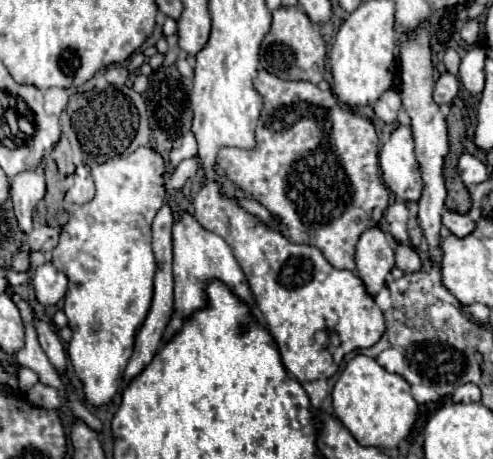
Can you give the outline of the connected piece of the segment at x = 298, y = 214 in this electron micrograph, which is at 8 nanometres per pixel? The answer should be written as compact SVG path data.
M260 70L258 76L254 78L254 90L264 98L264 108L262 114L258 118L258 126L256 126L256 146L250 150L244 148L220 148L218 150L218 166L224 170L224 174L244 192L250 194L256 202L260 202L266 210L270 210L272 218L266 222L266 226L282 232L282 236L286 236L290 242L294 244L310 244L322 250L322 254L326 256L326 260L338 268L338 270L354 270L354 252L356 252L356 242L362 236L362 232L366 232L366 228L374 228L382 222L382 214L388 206L388 188L384 186L382 178L380 178L380 166L378 166L378 134L374 124L364 118L354 114L348 106L342 106L336 96L332 94L332 90L320 90L318 86L310 84L310 82L288 82L288 80L280 80L274 74Z

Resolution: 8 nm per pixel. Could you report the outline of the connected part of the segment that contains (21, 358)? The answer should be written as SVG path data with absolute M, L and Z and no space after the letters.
M12 296L12 300L16 302L16 306L20 308L20 314L22 314L22 320L26 324L26 346L16 354L16 360L20 366L26 366L30 370L34 370L38 376L40 376L40 382L42 384L48 384L48 386L54 386L62 396L66 396L64 392L64 386L58 378L58 372L56 368L50 364L48 356L44 354L44 350L40 348L38 344L38 338L36 338L36 330L32 326L32 308L20 300L20 296Z

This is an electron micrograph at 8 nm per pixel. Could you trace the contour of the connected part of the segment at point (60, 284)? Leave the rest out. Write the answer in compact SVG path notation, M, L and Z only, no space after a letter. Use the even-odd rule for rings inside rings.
M46 262L36 268L34 278L32 278L32 286L36 290L38 302L44 306L52 306L64 298L66 288L68 288L68 278L64 272L58 272L52 266L52 262Z

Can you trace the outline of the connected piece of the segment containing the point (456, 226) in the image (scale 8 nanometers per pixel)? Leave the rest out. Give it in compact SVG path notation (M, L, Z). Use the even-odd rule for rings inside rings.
M450 210L444 212L444 216L442 216L442 224L444 224L454 236L458 236L458 238L468 236L468 234L476 228L476 224L474 224L466 214L450 212Z

